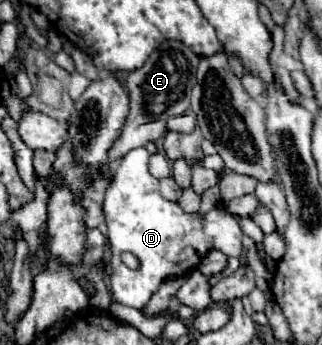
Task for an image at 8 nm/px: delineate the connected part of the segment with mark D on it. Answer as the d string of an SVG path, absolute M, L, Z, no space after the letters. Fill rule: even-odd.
M138 147L138 149L130 149L114 167L114 177L106 189L106 199L104 199L104 217L106 217L106 235L108 241L112 245L112 263L110 263L110 297L114 303L120 305L128 305L134 309L144 309L148 305L148 299L158 291L160 283L168 277L182 277L190 271L194 271L200 263L200 259L212 251L218 249L222 253L226 253L228 257L240 257L242 253L242 231L238 227L238 223L230 217L224 215L220 209L212 209L210 213L206 213L204 217L188 215L180 209L178 203L166 201L160 195L158 189L158 179L152 177L148 173L148 151L146 147ZM122 251L130 251L132 255L136 255L140 267L138 269L128 269L122 261L120 261L120 253Z

